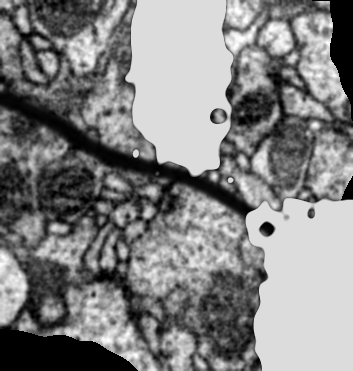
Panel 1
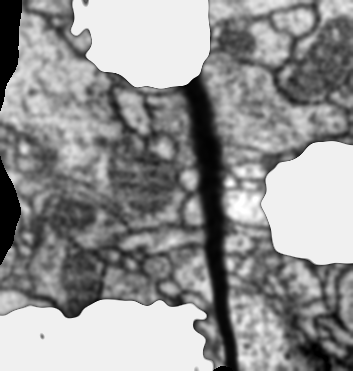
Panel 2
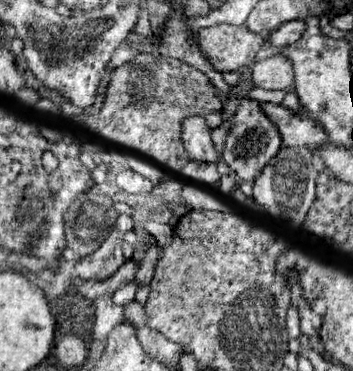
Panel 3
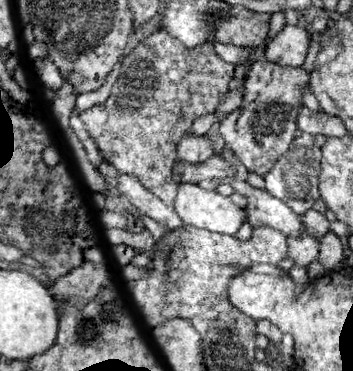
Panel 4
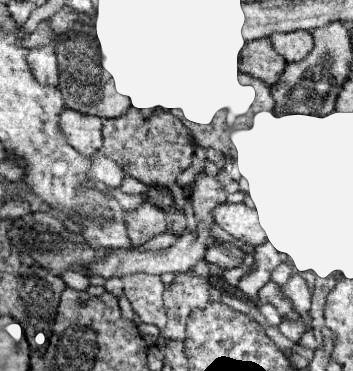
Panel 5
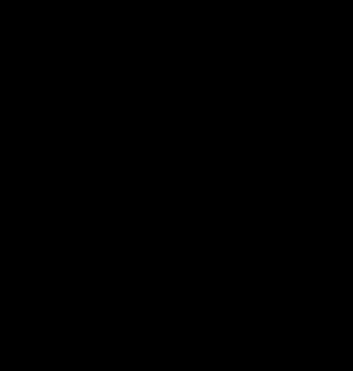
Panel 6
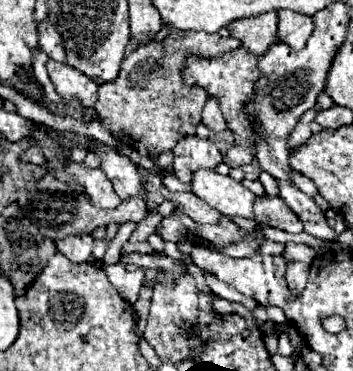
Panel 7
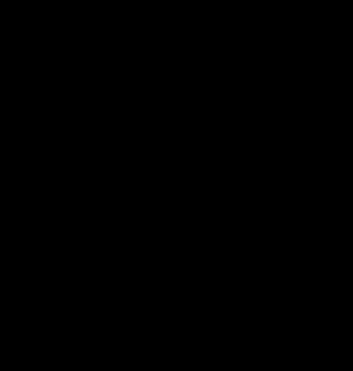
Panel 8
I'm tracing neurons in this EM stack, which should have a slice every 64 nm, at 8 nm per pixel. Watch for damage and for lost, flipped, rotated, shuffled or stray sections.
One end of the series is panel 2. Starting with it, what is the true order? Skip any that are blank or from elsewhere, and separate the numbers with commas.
2, 5, 7, 4, 1, 3

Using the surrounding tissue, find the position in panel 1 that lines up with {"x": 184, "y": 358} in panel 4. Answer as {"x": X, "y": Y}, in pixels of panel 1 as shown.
{"x": 185, "y": 319}

